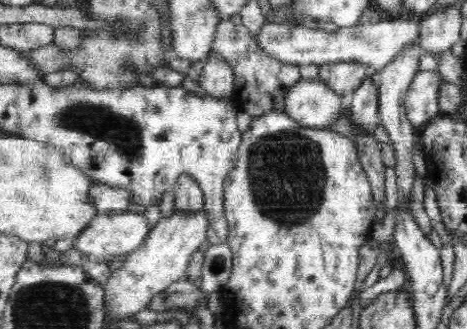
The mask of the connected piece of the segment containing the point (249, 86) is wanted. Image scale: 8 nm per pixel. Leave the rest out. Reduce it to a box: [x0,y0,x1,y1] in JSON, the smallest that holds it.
[209,19,302,118]

